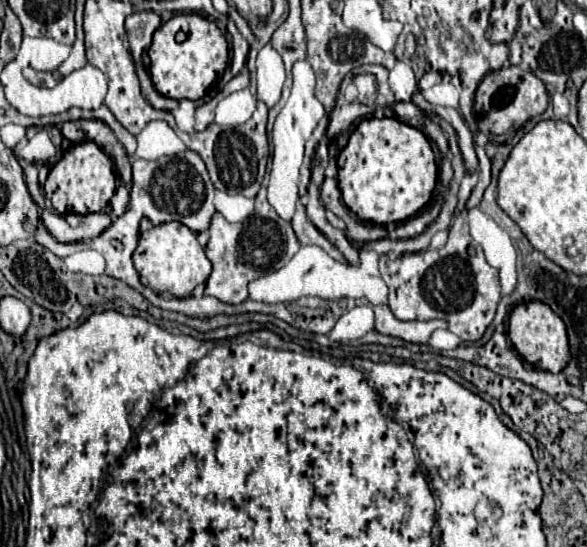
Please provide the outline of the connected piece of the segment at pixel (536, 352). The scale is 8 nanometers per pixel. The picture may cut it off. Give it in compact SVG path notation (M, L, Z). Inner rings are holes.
M527 301L527 303L519 303L513 307L513 311L509 313L509 321L507 321L507 337L511 339L517 353L527 363L531 363L539 369L559 373L569 363L571 355L569 355L565 323L561 321L559 315L555 315L551 311L549 305L545 305L541 301Z

